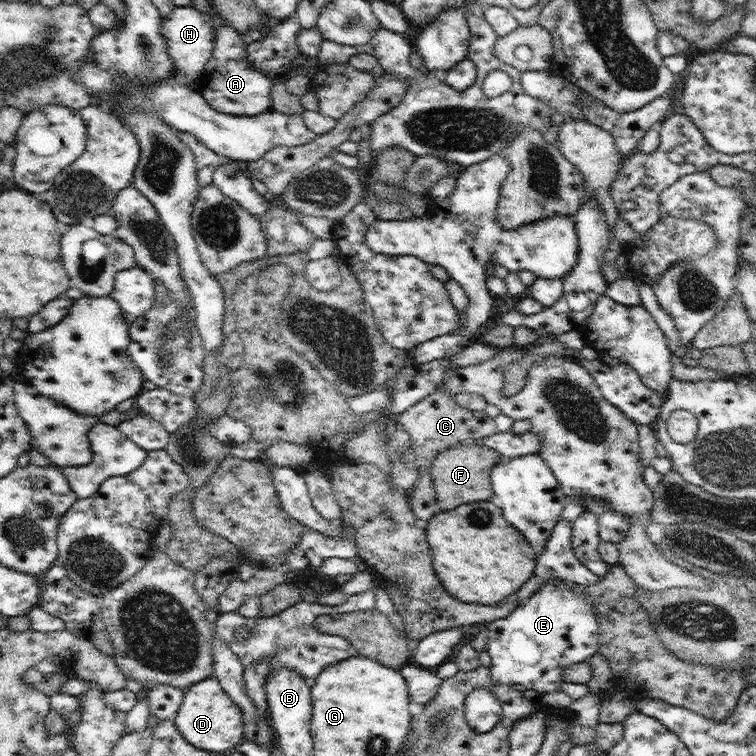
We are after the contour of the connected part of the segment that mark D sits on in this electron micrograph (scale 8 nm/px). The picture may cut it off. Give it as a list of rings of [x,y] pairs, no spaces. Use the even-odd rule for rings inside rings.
[[[213,674],[206,680],[190,685],[185,690],[182,706],[174,721],[181,735],[196,748],[228,755],[245,737],[247,728],[240,706],[234,703]]]

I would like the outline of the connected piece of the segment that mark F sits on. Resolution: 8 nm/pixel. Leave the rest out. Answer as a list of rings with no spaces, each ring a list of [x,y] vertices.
[[[463,443],[450,447],[437,455],[431,466],[431,475],[434,481],[436,500],[442,510],[452,510],[460,504],[491,500],[494,496],[490,473],[499,461],[500,454],[493,448],[478,443]]]

